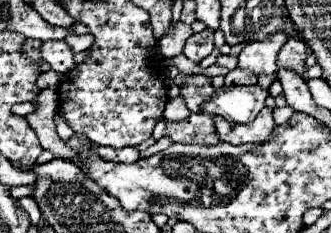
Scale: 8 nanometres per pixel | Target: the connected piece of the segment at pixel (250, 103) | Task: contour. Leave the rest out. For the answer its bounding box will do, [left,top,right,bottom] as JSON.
[203,86,267,124]

